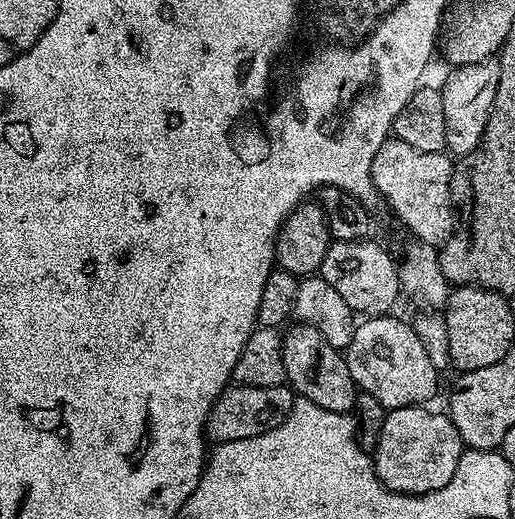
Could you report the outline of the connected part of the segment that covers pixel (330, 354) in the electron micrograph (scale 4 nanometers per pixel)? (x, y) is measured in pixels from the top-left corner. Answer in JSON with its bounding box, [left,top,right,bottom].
[283,322,358,413]

